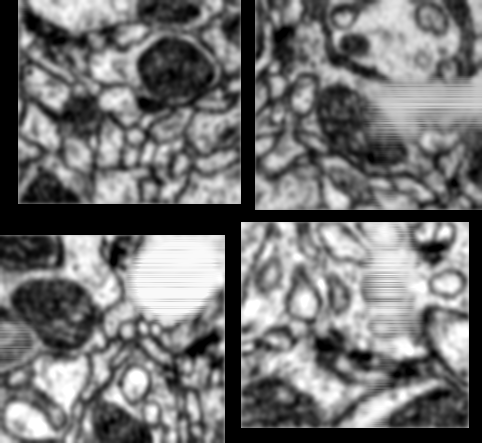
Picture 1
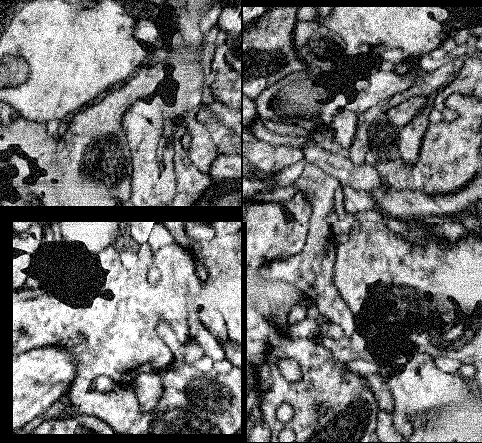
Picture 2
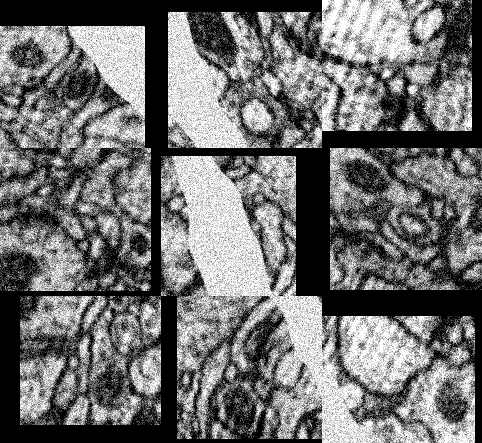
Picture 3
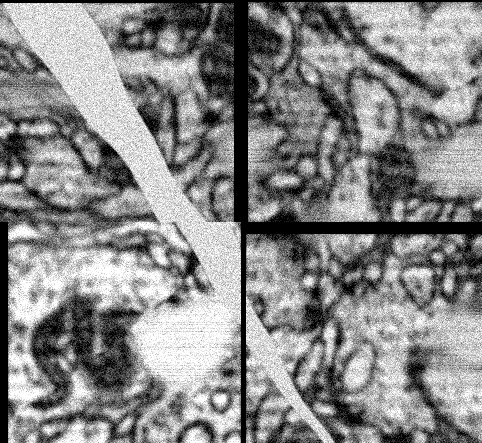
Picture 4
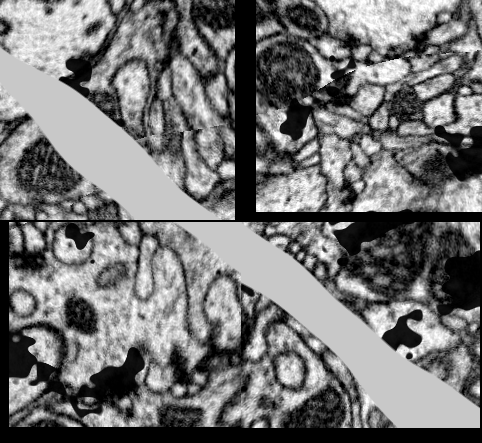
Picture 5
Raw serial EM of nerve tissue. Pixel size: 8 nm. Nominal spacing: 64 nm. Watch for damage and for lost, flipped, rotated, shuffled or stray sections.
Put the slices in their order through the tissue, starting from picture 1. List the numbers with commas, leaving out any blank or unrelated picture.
1, 5, 2, 4, 3

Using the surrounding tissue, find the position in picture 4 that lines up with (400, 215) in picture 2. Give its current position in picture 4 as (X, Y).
(107, 228)

